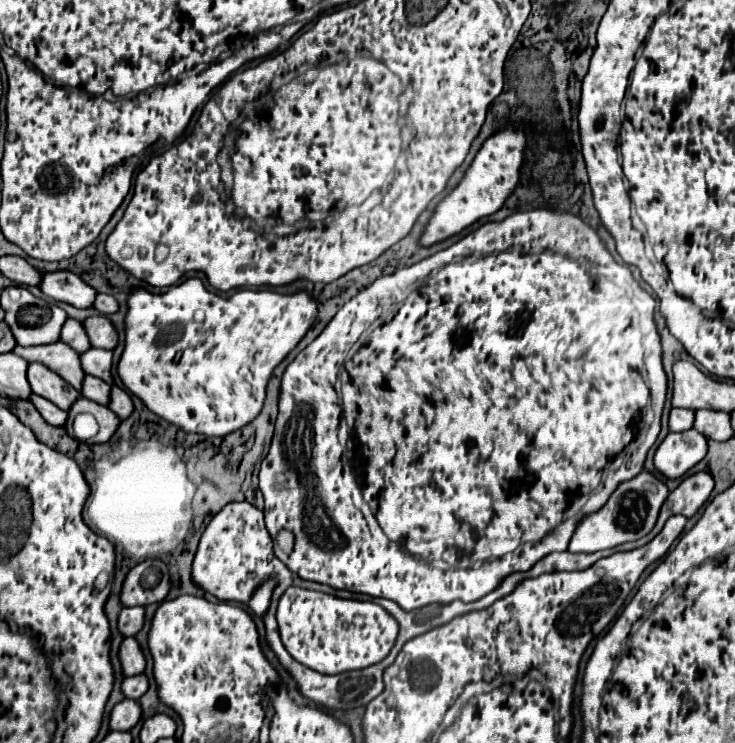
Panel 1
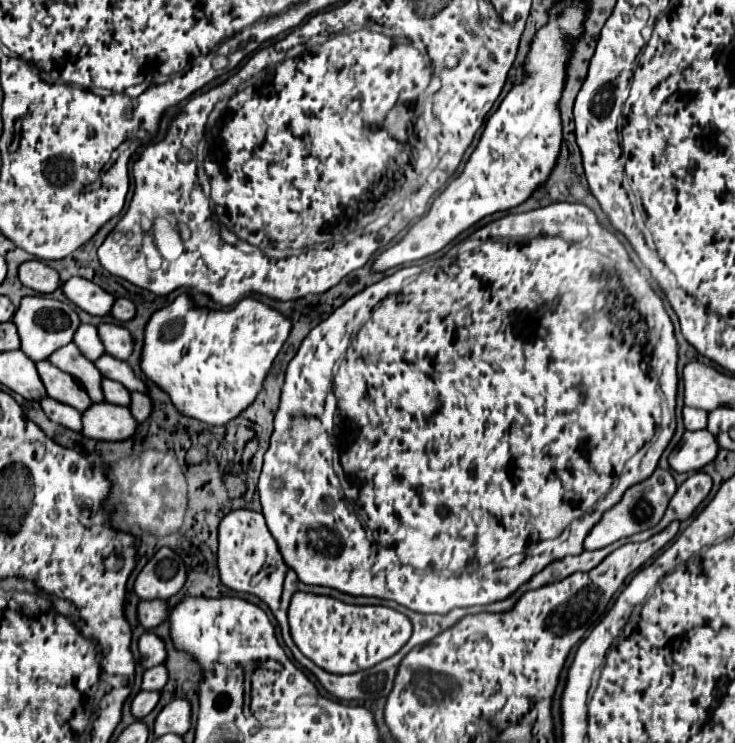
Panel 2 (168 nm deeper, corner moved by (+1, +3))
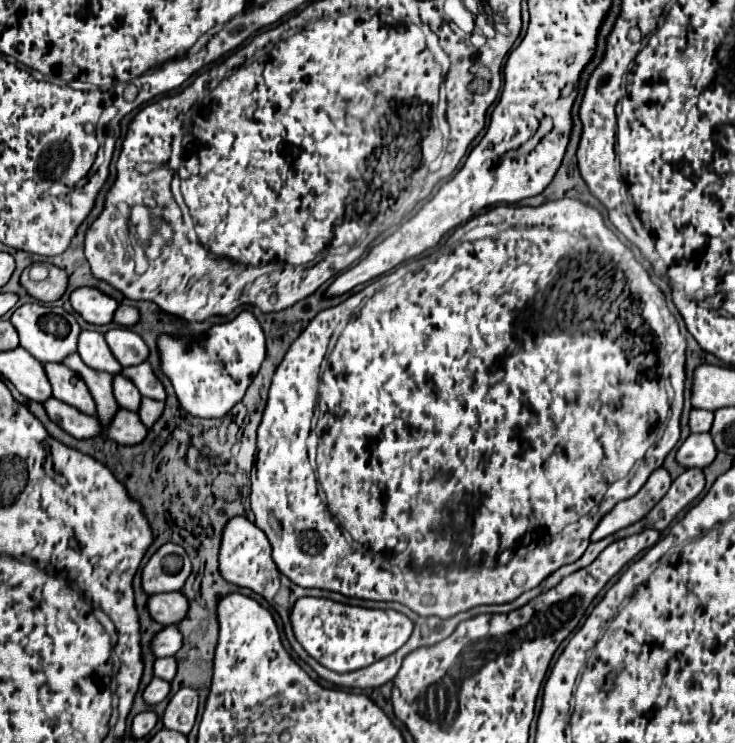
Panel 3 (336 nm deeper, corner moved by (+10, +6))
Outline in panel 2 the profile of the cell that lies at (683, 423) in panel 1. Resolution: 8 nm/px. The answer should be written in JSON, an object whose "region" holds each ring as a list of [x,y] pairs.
{"region":[[[685,407],[685,409],[683,409],[683,421],[685,421],[685,427],[687,427],[689,431],[705,429],[705,427],[707,427],[707,411],[703,411],[703,409],[693,409],[693,407]]]}

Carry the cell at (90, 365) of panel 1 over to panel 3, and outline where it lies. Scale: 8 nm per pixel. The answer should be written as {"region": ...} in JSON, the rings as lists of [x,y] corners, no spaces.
{"region":[[[138,364],[138,366],[128,366],[122,368],[122,376],[130,378],[134,382],[134,386],[140,390],[142,396],[146,398],[154,398],[154,400],[164,400],[166,392],[162,388],[162,384],[158,382],[158,378],[154,376],[150,364]]]}

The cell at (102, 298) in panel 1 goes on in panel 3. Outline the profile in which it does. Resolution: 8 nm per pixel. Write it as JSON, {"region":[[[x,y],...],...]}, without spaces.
{"region":[[[120,304],[116,314],[114,314],[114,322],[120,324],[120,326],[134,326],[138,322],[138,308],[132,308],[132,306],[126,306],[126,304]]]}

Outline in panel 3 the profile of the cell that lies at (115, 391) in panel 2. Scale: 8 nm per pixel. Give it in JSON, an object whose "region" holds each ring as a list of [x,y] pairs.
{"region":[[[118,374],[118,376],[114,376],[114,398],[122,408],[136,412],[142,396],[140,396],[138,388],[134,388],[134,384],[128,378]]]}

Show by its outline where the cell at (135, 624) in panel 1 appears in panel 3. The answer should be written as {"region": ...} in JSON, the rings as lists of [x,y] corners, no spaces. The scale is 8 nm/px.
{"region":[[[180,592],[154,594],[154,596],[148,596],[146,608],[148,608],[148,614],[154,622],[158,622],[162,626],[170,626],[170,624],[180,622],[186,616],[188,600]]]}

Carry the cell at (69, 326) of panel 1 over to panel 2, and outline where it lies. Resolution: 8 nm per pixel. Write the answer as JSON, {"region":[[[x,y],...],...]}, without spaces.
{"region":[[[81,325],[75,333],[75,341],[73,341],[79,351],[89,359],[89,361],[97,361],[99,357],[105,355],[105,347],[97,335],[97,327],[93,325]]]}

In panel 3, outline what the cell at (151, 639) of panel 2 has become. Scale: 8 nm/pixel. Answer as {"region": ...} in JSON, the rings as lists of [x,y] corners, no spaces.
{"region":[[[166,626],[162,628],[160,632],[154,634],[152,642],[150,642],[150,648],[152,648],[152,654],[156,658],[164,658],[164,656],[174,656],[182,646],[182,634],[178,632],[176,626]]]}

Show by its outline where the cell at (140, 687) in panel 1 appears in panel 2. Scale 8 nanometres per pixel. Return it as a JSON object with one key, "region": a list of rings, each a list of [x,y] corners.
{"region":[[[159,665],[159,667],[145,671],[141,687],[147,691],[161,691],[161,687],[165,687],[165,683],[167,683],[167,667]]]}

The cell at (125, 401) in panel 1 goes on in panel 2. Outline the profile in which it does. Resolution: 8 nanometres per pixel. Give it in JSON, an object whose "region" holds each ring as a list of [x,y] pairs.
{"region":[[[133,393],[131,397],[131,413],[137,417],[139,423],[143,423],[151,415],[151,399],[145,393]]]}

